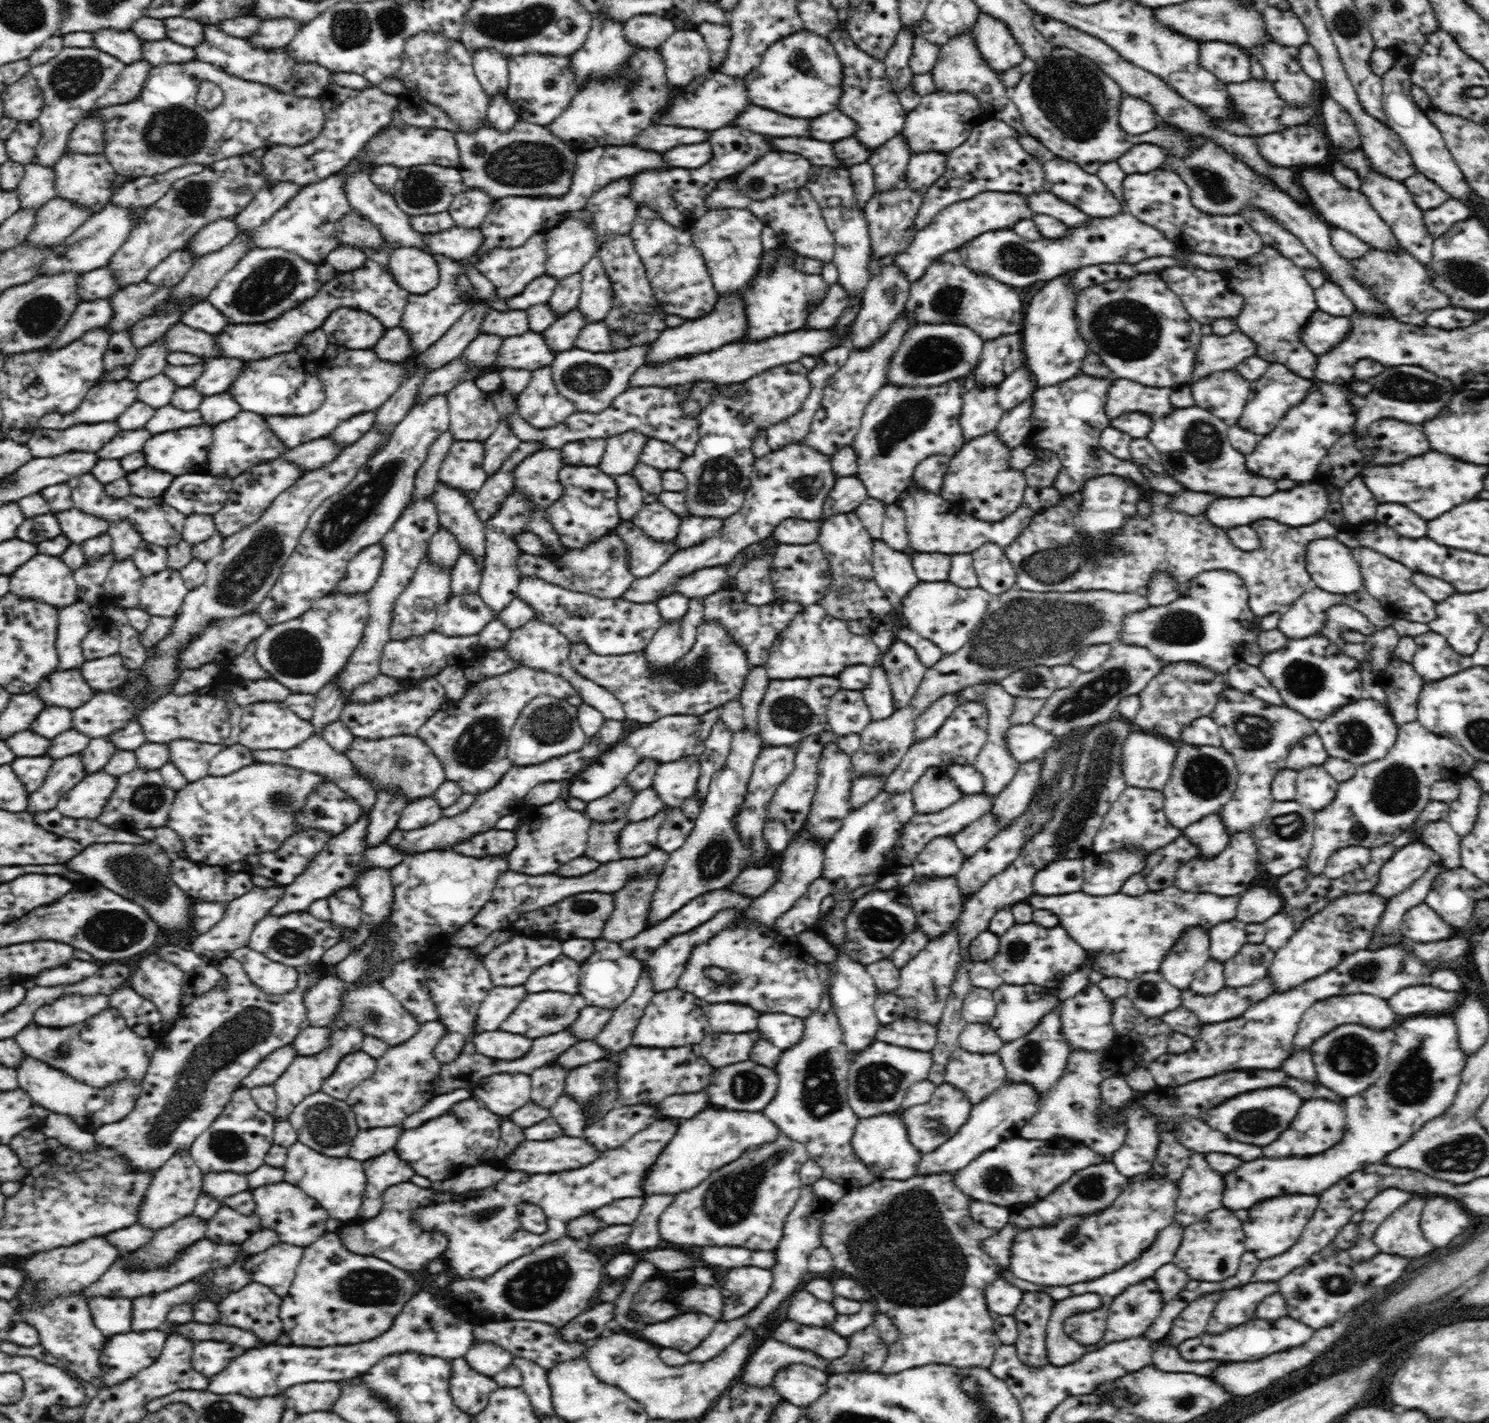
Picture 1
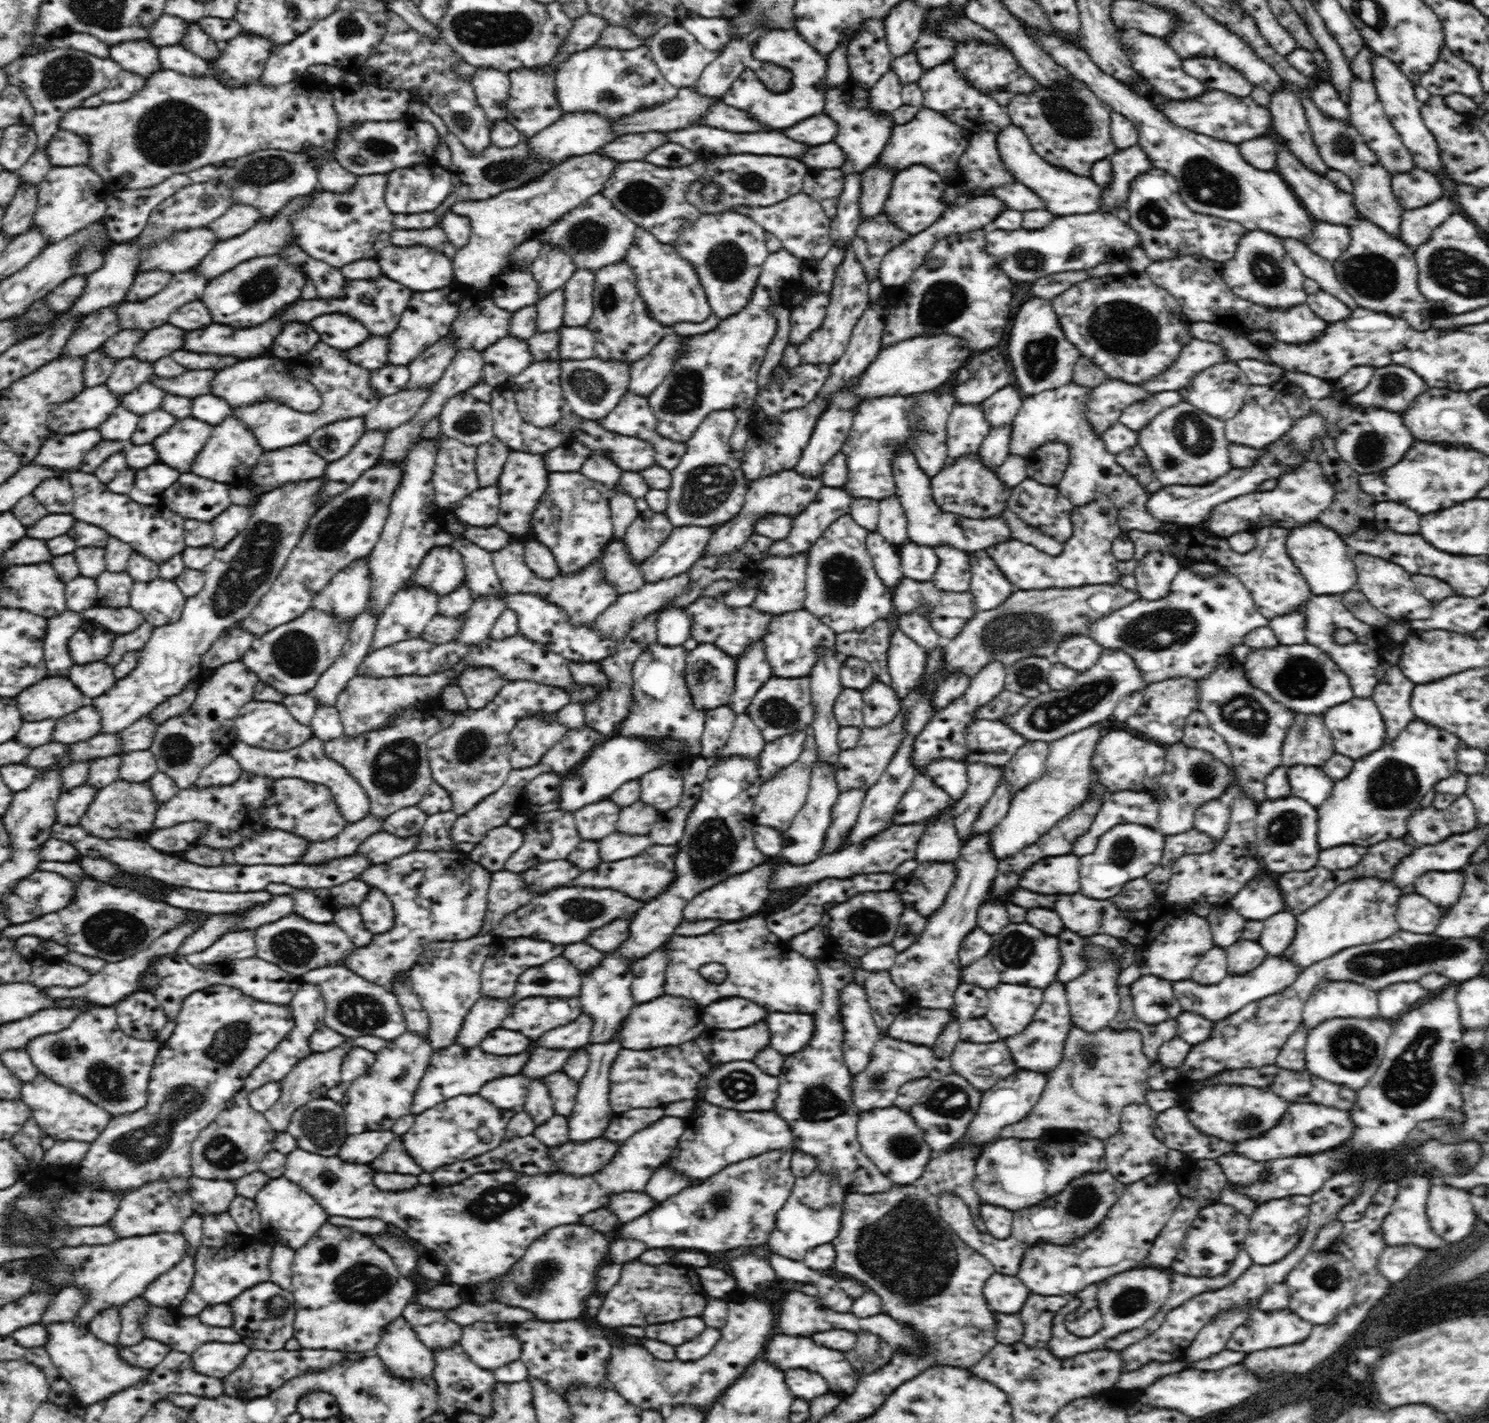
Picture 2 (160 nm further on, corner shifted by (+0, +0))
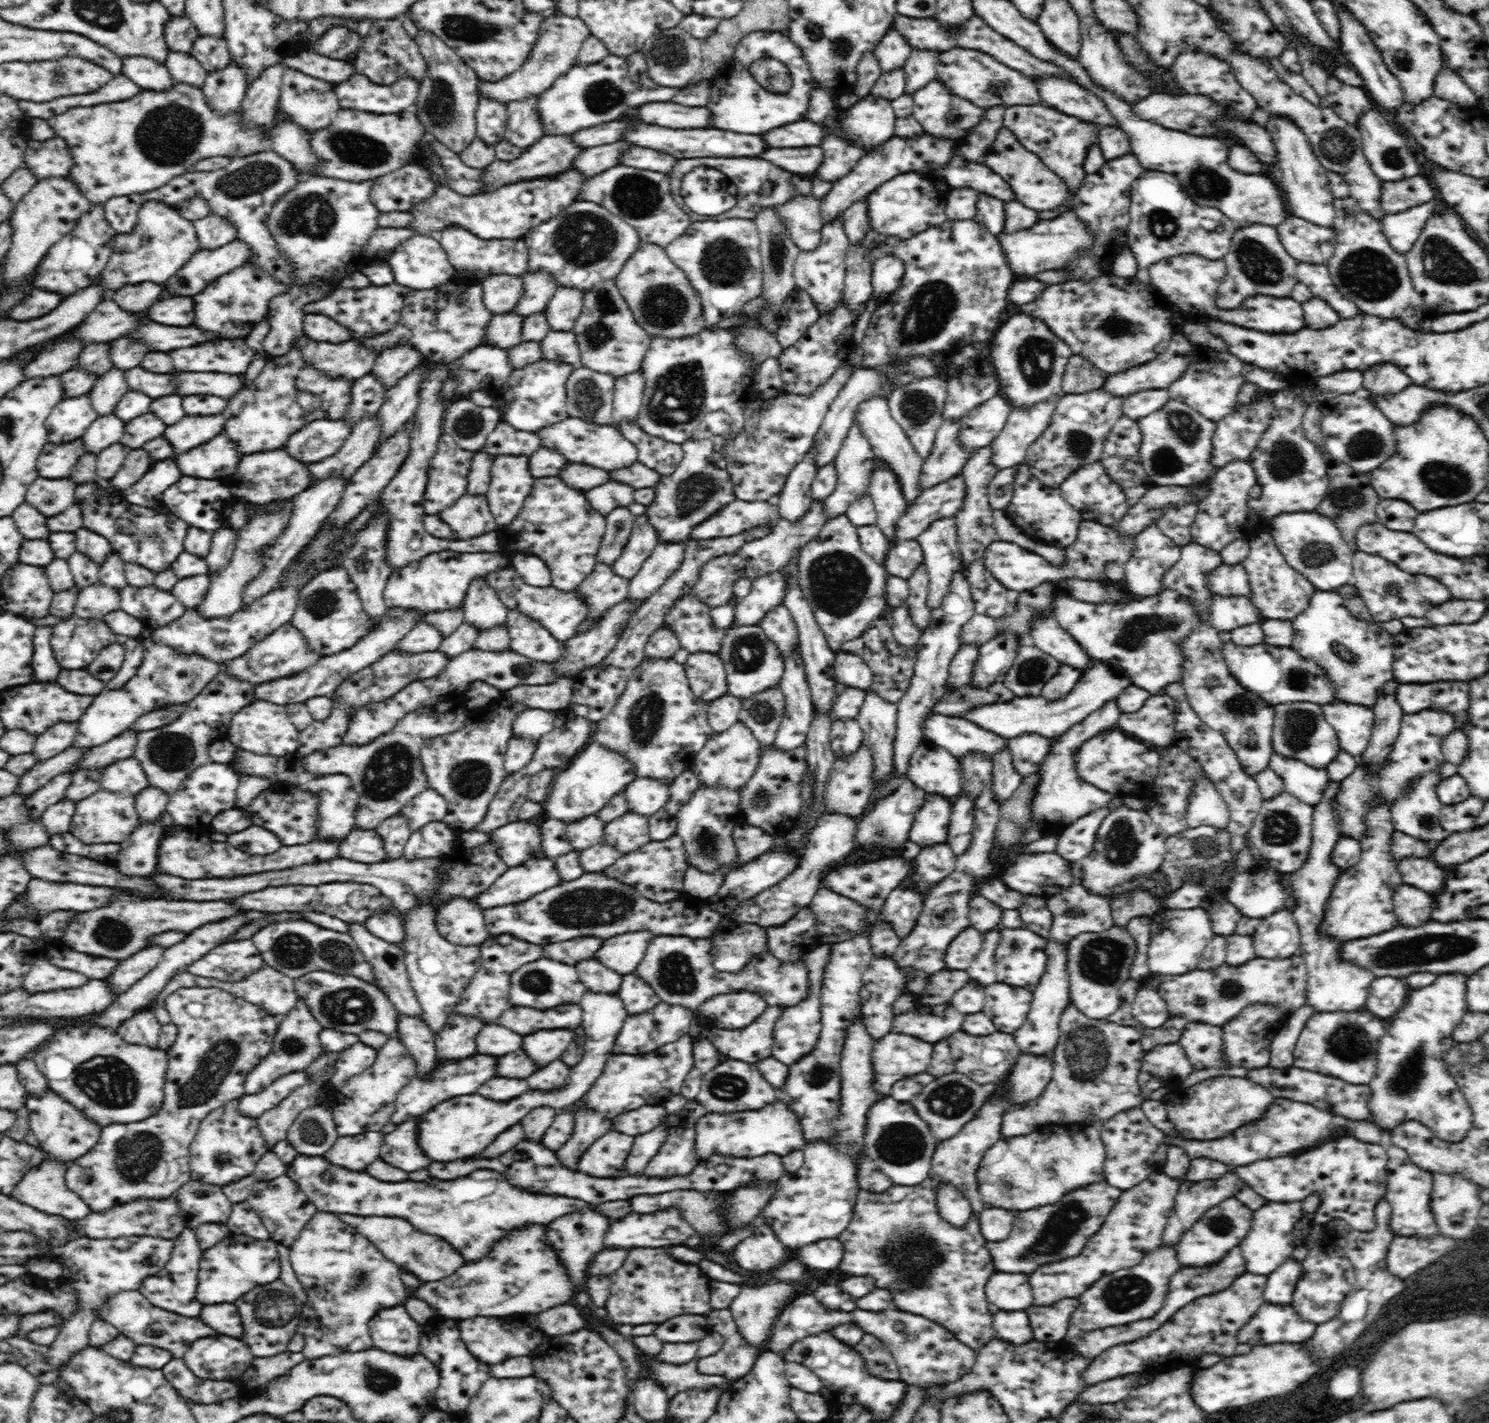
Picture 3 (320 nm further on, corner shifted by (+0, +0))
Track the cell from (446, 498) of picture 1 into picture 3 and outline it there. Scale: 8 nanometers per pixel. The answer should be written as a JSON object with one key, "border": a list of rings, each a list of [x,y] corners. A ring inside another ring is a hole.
{"border":[[[485,576],[474,578],[470,583],[462,607],[464,623],[480,631],[507,624],[508,608],[498,598],[498,593],[486,584]]]}

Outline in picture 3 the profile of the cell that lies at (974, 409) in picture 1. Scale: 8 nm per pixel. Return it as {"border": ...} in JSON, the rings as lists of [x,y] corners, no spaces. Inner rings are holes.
{"border":[[[946,420],[937,430],[933,449],[923,459],[919,476],[919,488],[922,492],[961,473],[966,461],[971,457],[969,448],[962,446],[957,439],[959,426],[959,421]]]}

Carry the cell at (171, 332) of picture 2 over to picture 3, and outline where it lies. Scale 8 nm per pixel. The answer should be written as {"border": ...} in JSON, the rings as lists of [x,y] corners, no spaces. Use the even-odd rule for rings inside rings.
{"border":[[[128,336],[118,337],[109,344],[109,355],[113,367],[118,370],[128,370],[140,367],[144,355],[152,352],[147,344],[142,344]]]}

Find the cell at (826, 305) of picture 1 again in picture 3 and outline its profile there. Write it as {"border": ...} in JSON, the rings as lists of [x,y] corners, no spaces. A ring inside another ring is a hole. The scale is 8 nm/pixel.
{"border":[[[794,288],[780,309],[780,326],[776,333],[780,346],[785,349],[795,345],[819,318],[820,310],[814,305],[808,292]]]}

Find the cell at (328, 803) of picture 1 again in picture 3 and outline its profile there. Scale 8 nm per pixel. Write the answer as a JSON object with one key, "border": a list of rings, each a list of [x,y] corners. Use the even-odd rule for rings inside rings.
{"border":[[[286,781],[270,784],[270,788],[252,800],[246,812],[251,816],[253,824],[276,834],[284,846],[306,844],[317,833],[318,797]]]}

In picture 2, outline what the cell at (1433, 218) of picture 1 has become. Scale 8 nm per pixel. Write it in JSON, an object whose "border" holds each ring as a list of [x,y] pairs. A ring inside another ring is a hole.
{"border":[[[1442,197],[1420,208],[1406,209],[1400,221],[1400,238],[1402,243],[1415,249],[1424,244],[1436,227],[1454,213],[1462,210],[1452,199]]]}

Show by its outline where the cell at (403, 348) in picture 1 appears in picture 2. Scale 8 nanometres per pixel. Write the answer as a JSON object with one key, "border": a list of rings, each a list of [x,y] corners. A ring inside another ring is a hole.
{"border":[[[371,336],[358,346],[343,350],[341,353],[350,362],[373,371],[388,365],[388,340],[389,337]]]}

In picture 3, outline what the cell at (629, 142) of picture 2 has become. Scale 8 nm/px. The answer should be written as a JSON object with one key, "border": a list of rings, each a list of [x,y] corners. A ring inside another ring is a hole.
{"border":[[[620,140],[610,144],[586,148],[576,156],[571,168],[577,170],[587,178],[596,176],[608,168],[619,164],[619,156],[633,144]]]}

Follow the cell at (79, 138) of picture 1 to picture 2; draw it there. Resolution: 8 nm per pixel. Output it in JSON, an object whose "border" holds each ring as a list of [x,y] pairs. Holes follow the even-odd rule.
{"border":[[[58,129],[55,136],[49,138],[45,153],[53,167],[86,165],[90,156],[87,142],[78,134],[64,129]]]}

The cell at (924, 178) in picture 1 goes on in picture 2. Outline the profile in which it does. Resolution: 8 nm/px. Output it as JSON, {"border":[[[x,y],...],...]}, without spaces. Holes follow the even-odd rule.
{"border":[[[920,164],[908,166],[894,175],[883,212],[898,228],[915,235],[926,230],[940,218],[941,214],[944,214],[948,205],[942,203],[942,196],[944,196],[944,180],[937,172]]]}

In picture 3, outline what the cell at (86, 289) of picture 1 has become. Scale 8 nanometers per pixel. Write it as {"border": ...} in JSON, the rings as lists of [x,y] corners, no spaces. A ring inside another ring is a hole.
{"border":[[[32,290],[18,306],[10,309],[8,319],[18,322],[27,322],[33,319],[41,318],[49,314],[51,310],[57,308],[64,298],[56,292],[48,290]]]}

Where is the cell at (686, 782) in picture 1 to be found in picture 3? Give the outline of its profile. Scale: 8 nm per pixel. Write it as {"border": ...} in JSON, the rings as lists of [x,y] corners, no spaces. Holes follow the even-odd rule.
{"border":[[[635,778],[624,790],[628,813],[650,816],[670,802],[669,784],[650,778]]]}

